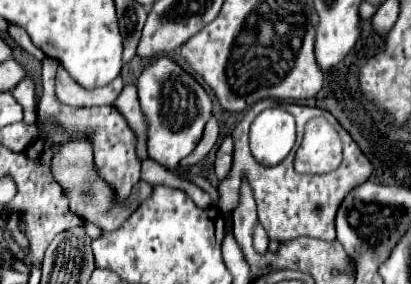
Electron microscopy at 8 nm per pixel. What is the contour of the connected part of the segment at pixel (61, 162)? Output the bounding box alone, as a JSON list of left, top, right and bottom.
[50,141,152,231]

